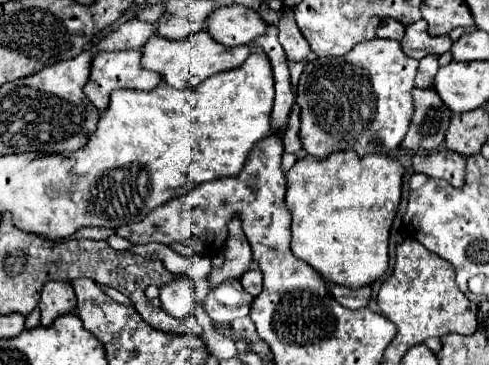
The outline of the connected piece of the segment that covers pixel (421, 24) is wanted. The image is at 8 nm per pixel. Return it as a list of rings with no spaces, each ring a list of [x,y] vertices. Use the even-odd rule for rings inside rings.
[[[423,19],[407,25],[405,27],[405,37],[401,41],[401,47],[403,47],[405,55],[409,55],[413,59],[423,59],[431,53],[441,55],[441,53],[449,51],[451,45],[453,45],[453,41],[449,39],[449,35],[431,37],[427,33],[427,21],[423,21]]]

